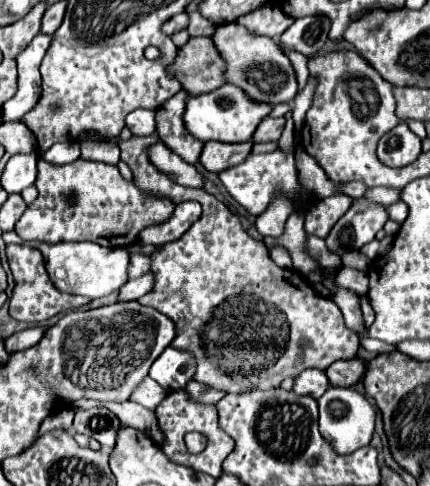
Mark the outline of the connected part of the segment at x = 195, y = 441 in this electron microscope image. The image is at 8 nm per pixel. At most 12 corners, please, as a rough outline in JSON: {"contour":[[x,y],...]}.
{"contour":[[200,432],[184,436],[190,454],[198,454],[206,446],[206,438]]}

